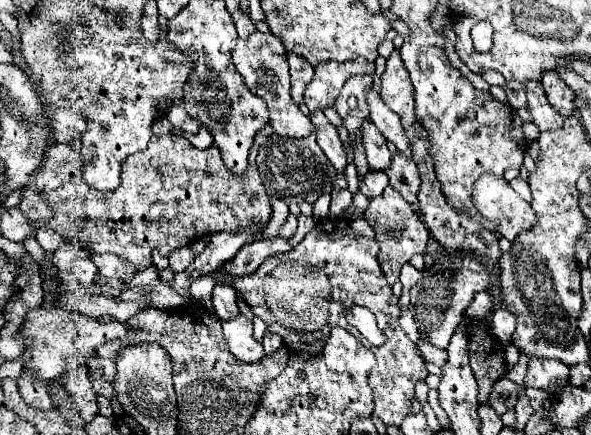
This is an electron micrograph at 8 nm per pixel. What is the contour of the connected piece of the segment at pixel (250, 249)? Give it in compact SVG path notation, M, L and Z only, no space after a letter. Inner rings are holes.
M274 236L274 238L246 244L238 250L238 254L230 262L222 266L222 272L232 274L232 276L252 274L268 256L278 254L278 252L288 252L290 248L292 248L290 238L284 238L284 236Z

